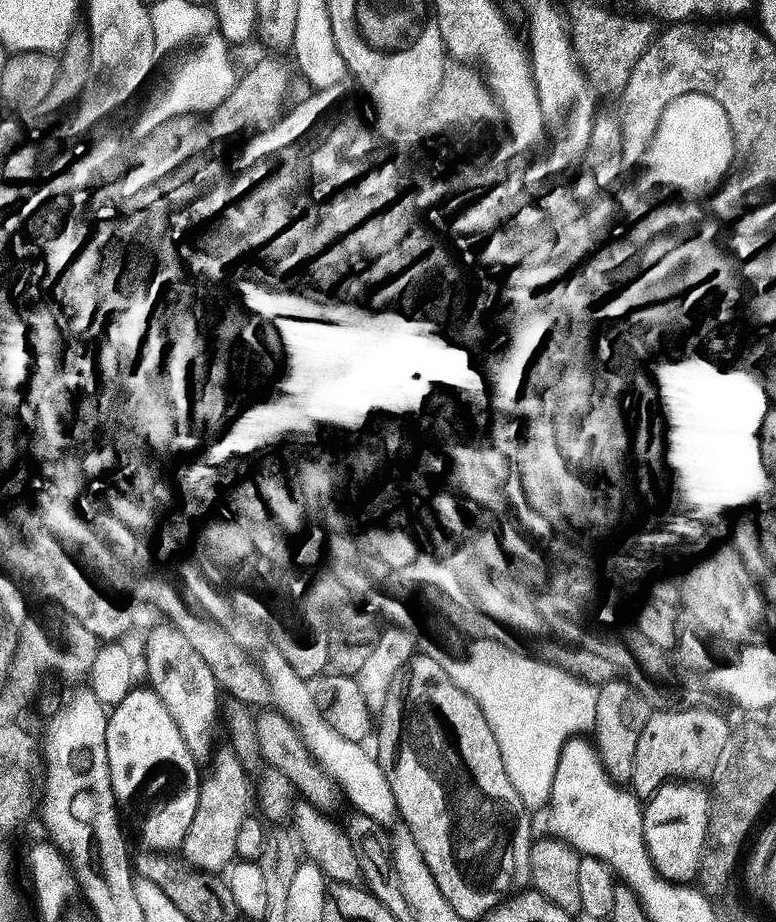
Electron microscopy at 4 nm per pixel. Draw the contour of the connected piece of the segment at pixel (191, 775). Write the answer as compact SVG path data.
M152 687L133 688L121 704L111 709L106 744L111 785L114 786L117 805L123 811L135 808L147 784L152 784L148 788L152 796L174 787L176 780L172 776L180 772L180 793L145 820L144 832L152 840L168 840L173 836L176 842L183 841L200 808L202 771L198 768L200 764L196 756L186 746L186 738L182 738L182 730L178 730L178 722L174 722L170 710L166 710L166 702L162 702Z

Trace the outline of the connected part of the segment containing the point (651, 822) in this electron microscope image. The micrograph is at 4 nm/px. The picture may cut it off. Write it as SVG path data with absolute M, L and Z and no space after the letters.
M700 782L663 785L646 804L644 833L654 866L673 884L691 885L700 875L710 830L712 792Z

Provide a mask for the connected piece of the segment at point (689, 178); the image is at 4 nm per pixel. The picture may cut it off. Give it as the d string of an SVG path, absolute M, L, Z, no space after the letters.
M691 92L666 108L648 153L659 180L690 200L713 197L729 179L736 161L736 139L719 99Z

